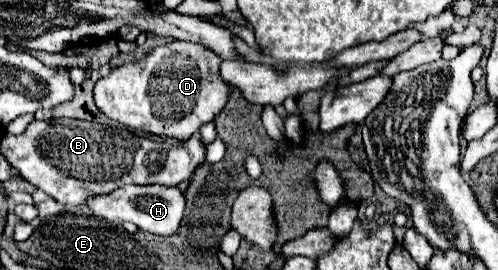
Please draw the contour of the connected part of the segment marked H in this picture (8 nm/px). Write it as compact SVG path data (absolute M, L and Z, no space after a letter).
M120 186L116 192L90 196L84 206L98 218L106 218L112 224L122 222L134 222L140 230L168 236L178 230L178 224L182 220L184 212L184 194L178 188L166 188L166 186Z

